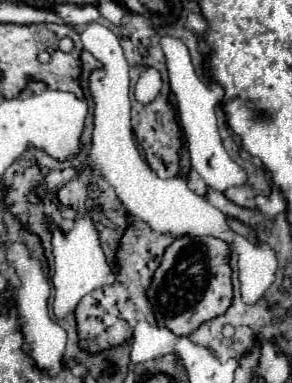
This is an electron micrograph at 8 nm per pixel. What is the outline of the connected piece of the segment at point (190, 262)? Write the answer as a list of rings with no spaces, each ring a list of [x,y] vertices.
[[[179,236],[167,246],[159,268],[153,274],[147,298],[157,322],[183,338],[195,332],[203,322],[227,312],[233,300],[231,284],[231,246],[215,236]]]

